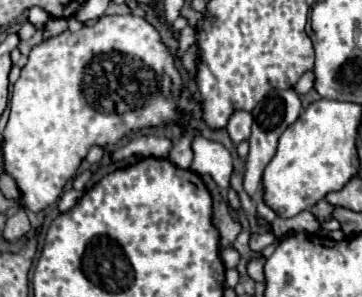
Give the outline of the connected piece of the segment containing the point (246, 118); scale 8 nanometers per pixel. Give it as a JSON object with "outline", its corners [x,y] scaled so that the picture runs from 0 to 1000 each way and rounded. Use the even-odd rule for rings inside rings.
{"outline":[[[652,367],[641,387],[635,387],[635,407],[624,421],[630,448],[635,448],[635,468],[657,488],[663,475],[674,468],[691,468],[691,434],[696,434],[696,387],[685,374],[669,374],[669,367]]]}

